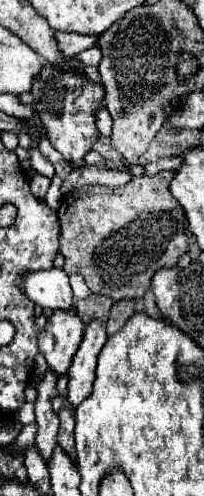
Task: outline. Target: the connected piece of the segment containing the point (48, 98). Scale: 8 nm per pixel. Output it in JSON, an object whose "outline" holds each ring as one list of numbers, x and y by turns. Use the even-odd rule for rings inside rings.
{"outline":[[45,64,41,72,35,76,31,96,35,100,35,112,39,124,43,126,53,148,59,150,63,158,71,162,75,168,81,168,83,156,91,150,91,146,97,142,99,136,95,112,101,108,105,98,103,86,79,72,67,72,65,68]]}

